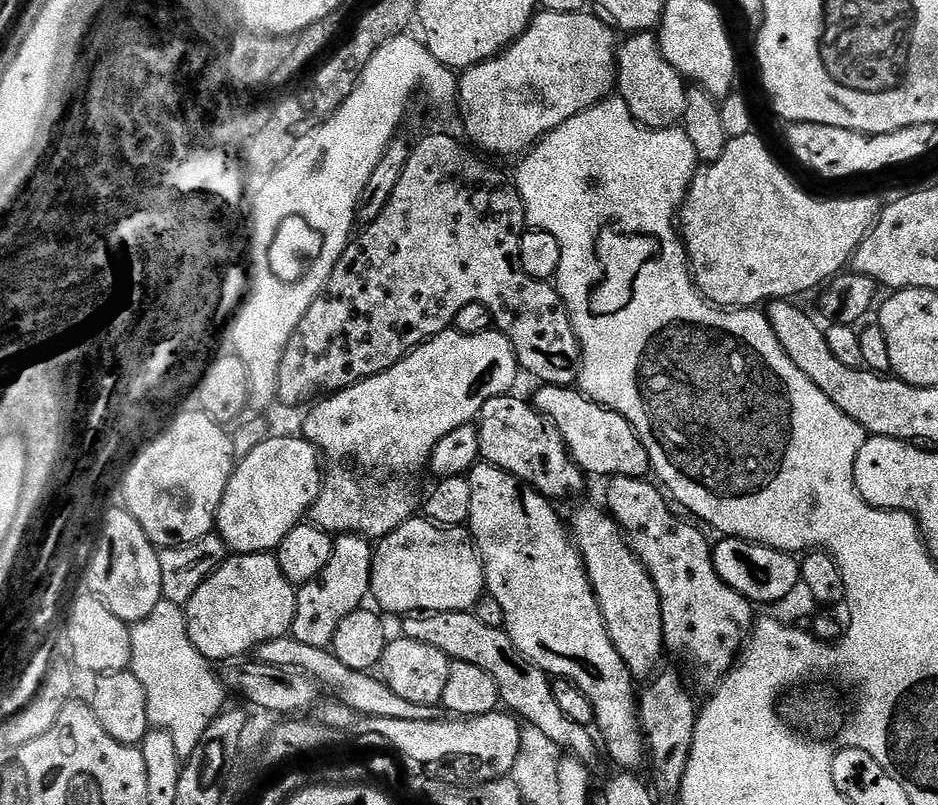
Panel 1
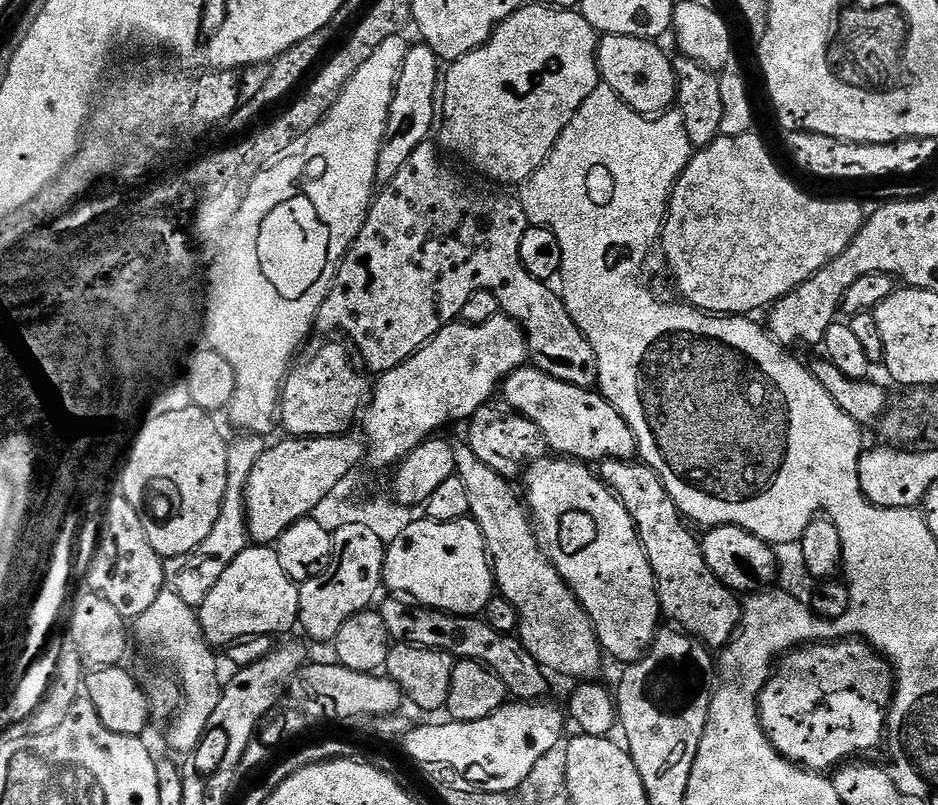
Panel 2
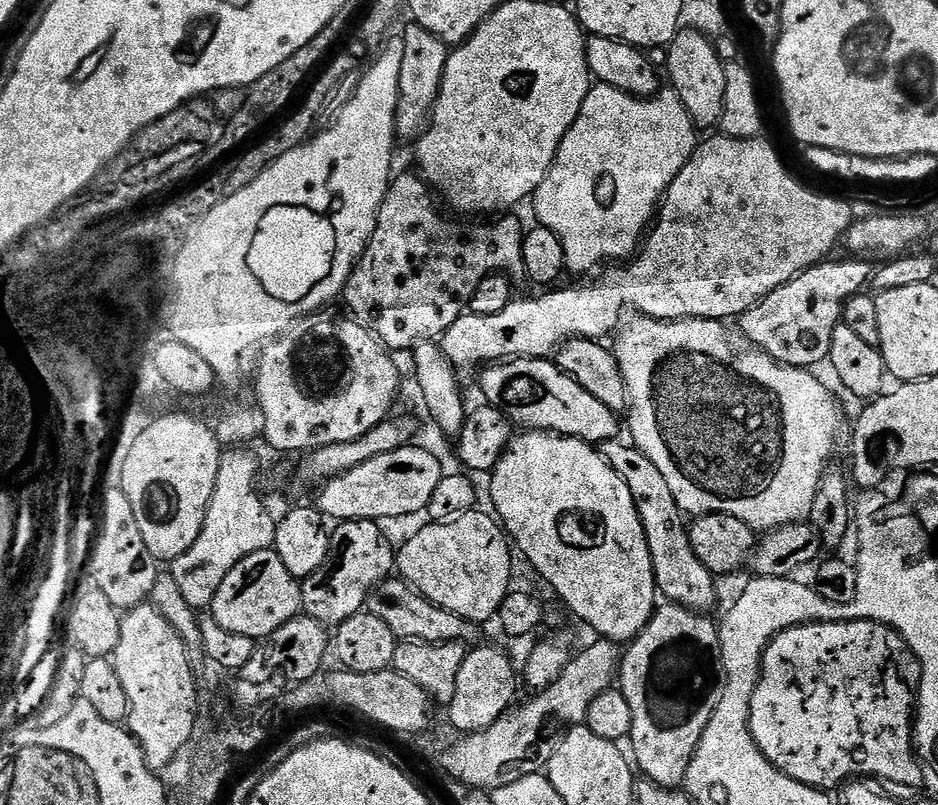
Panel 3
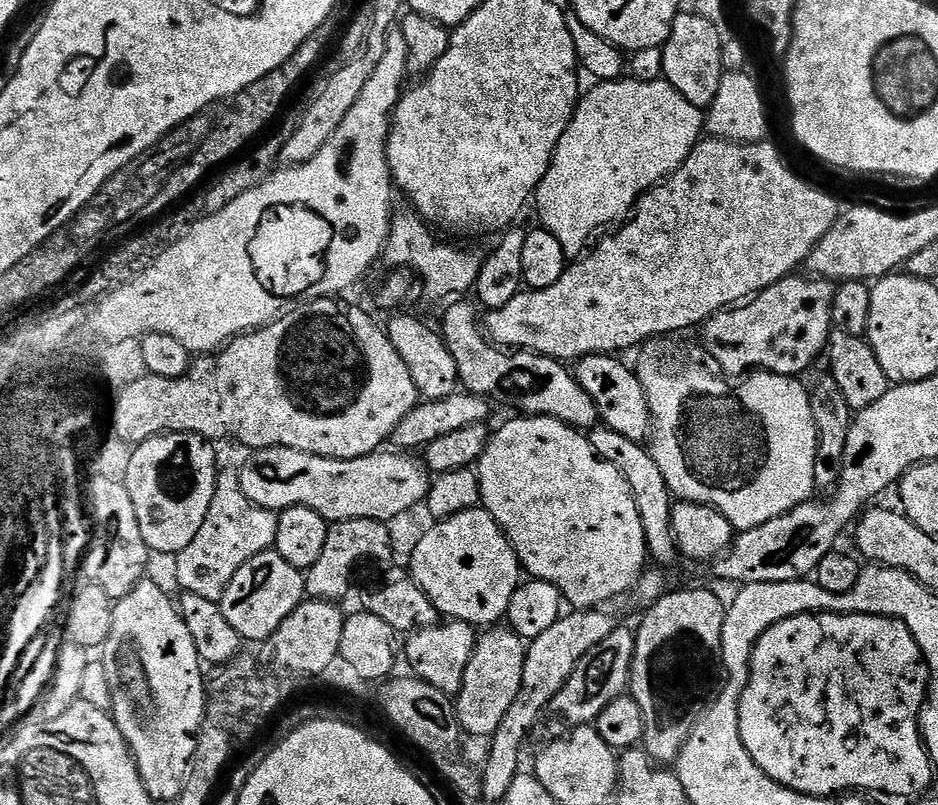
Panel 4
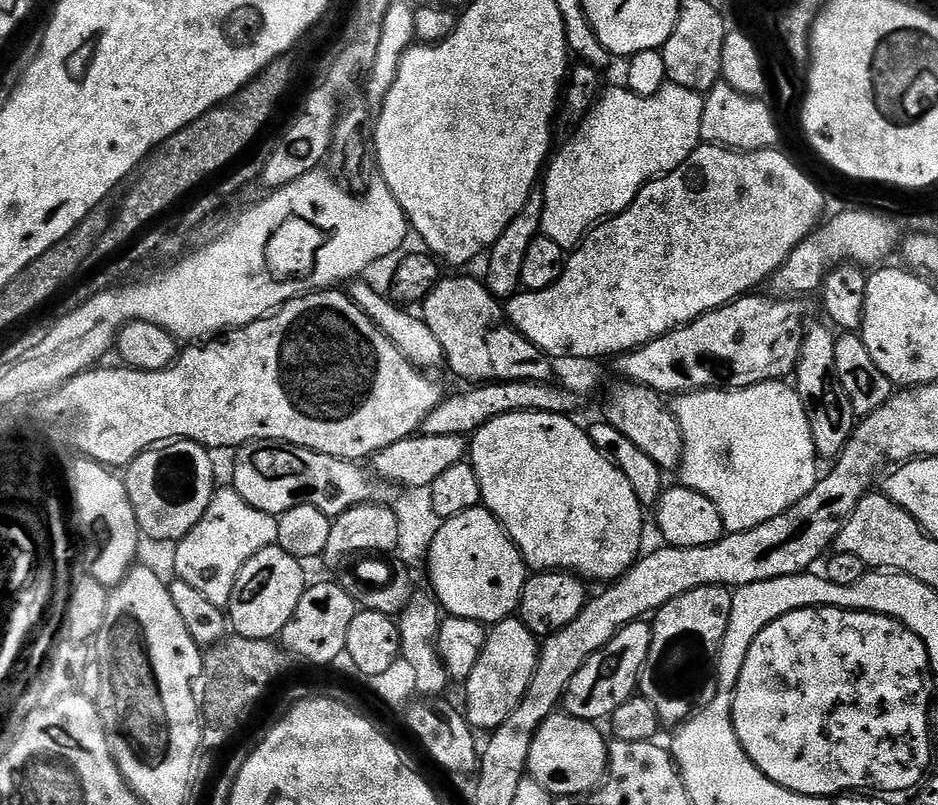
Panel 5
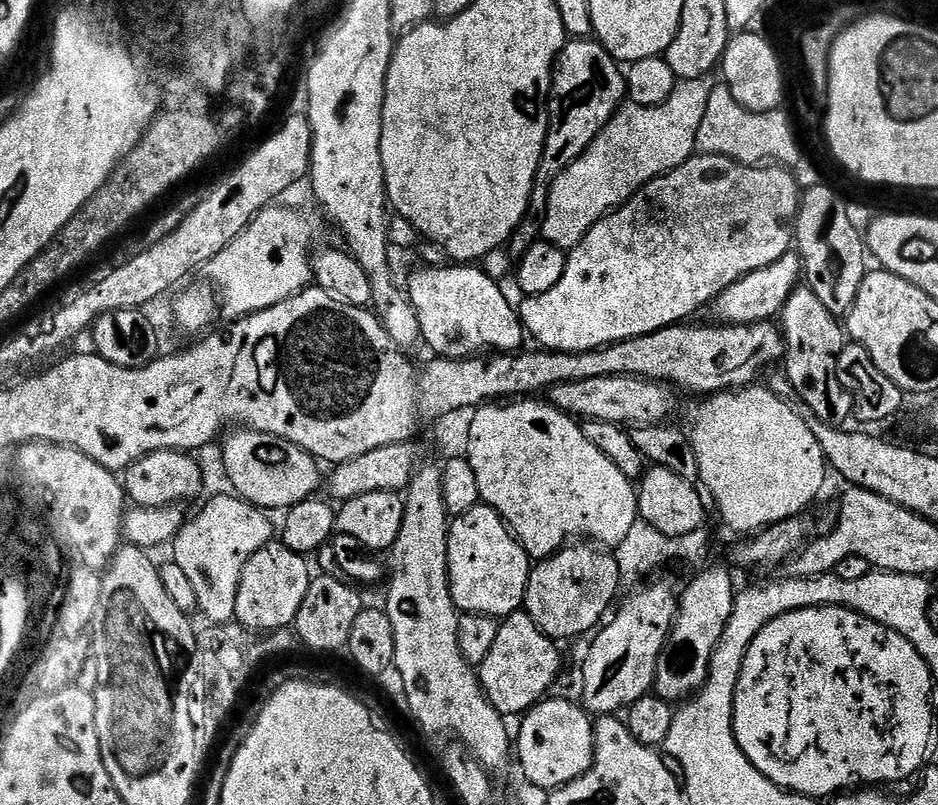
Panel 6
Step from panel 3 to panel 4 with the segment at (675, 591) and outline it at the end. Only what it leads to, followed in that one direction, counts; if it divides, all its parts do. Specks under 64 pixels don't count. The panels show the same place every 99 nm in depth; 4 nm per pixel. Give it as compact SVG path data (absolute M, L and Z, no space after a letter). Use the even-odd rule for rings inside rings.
M597 426L587 433L589 442L603 460L609 460L616 469L628 479L630 490L634 494L634 502L638 506L638 514L642 518L642 530L646 534L648 554L653 561L660 564L672 564L678 560L676 539L672 533L672 509L674 497L666 486L666 478L662 478L662 470L658 470L658 462L654 462L651 451L641 441L631 440L618 430L610 430Z

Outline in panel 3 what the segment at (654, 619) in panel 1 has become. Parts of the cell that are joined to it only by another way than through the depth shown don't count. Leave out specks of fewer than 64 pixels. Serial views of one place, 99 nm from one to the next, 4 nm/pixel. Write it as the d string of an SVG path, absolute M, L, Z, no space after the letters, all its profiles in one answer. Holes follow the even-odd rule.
M524 430L513 435L512 439L509 440L507 448L500 456L500 461L490 473L490 479L492 479L492 485L489 486L488 492L492 495L492 504L496 507L497 513L495 512L495 515L498 517L499 523L518 552L518 547L520 547L521 554L532 563L533 570L560 595L561 602L582 623L589 624L597 632L595 634L597 637L610 640L617 646L624 646L635 640L636 635L647 626L653 612L658 607L658 589L654 578L654 566L650 558L650 546L646 542L646 534L640 521L640 515L634 506L634 498L630 498L630 486L626 486L626 482L622 482L622 478L618 478L618 474L604 461L599 451L591 444L575 440L569 436L557 436L555 432Z

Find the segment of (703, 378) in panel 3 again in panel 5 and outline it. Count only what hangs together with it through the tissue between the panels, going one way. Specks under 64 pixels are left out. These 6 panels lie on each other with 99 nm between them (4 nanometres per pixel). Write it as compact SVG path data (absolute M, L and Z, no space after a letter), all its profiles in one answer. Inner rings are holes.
M771 380L770 382L755 384L749 388L729 388L727 390L719 386L713 386L698 392L685 392L677 395L675 400L676 421L680 423L682 438L684 439L684 457L680 463L678 475L684 479L681 480L683 487L710 498L710 502L714 502L714 506L718 506L718 514L722 514L725 533L741 532L747 528L758 526L762 522L770 522L770 518L778 518L778 514L790 510L790 506L794 506L802 498L806 498L806 494L810 494L810 490L816 485L818 479L818 471L816 472L818 457L816 455L816 447L814 446L814 438L810 430L810 422L806 418L806 410L804 409L802 398L791 383Z

